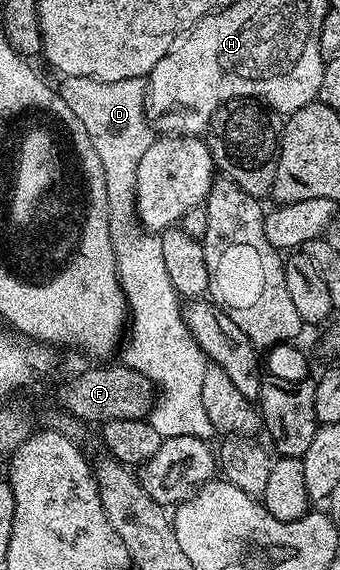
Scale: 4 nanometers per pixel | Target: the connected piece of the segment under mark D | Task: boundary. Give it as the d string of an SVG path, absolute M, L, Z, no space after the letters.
M65 76L61 81L62 83L57 83L56 89L61 94L64 104L72 108L76 120L84 124L84 132L88 132L88 140L92 140L92 148L96 148L96 156L100 156L100 164L104 168L104 188L108 188L110 235L116 272L118 283L126 297L128 311L128 329L120 346L121 365L143 374L156 391L148 420L152 428L160 432L162 438L196 436L207 440L213 439L216 431L212 428L212 420L208 420L208 412L204 412L204 400L201 397L204 389L204 368L208 364L206 353L200 348L200 344L196 344L192 332L188 332L186 321L182 319L184 308L176 288L172 288L172 280L168 280L162 239L157 233L142 229L134 209L136 168L140 168L144 152L148 152L148 148L156 141L155 134L150 132L151 123L146 116L146 83L141 78L101 82L98 78L88 76Z

